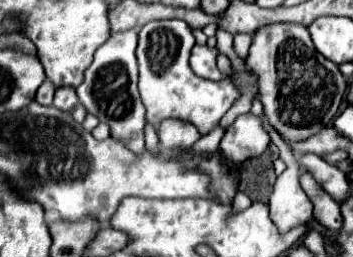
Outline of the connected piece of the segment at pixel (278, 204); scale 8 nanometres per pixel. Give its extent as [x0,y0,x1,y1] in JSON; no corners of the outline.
[269,133,313,231]

